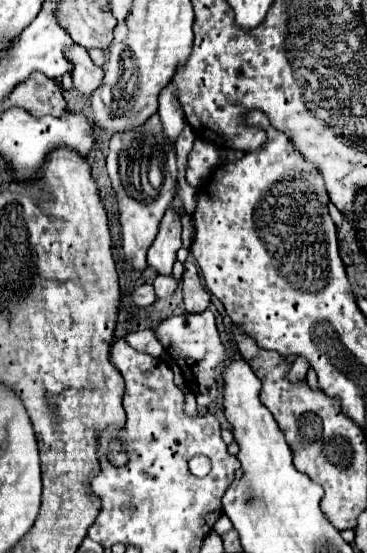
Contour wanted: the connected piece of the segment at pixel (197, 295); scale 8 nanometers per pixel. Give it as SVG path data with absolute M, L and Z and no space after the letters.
M185 262L185 274L183 274L183 304L185 310L195 314L209 306L209 292L201 284L197 266L193 262Z

